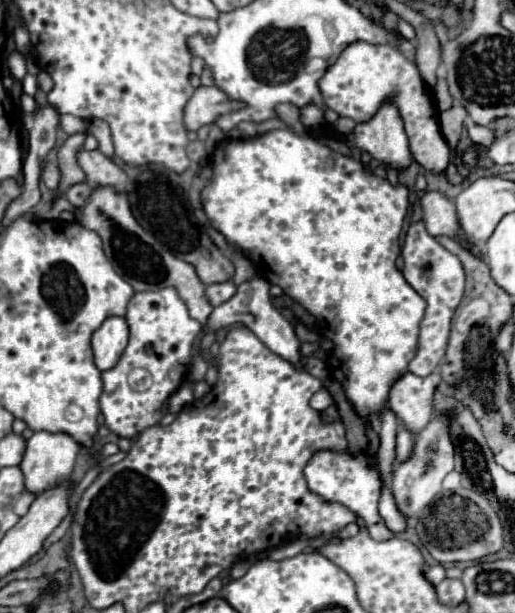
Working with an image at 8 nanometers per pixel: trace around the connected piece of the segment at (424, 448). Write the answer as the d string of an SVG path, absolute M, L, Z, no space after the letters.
M434 413L430 423L414 437L412 455L400 465L396 465L392 493L398 503L398 509L406 517L416 515L426 505L430 505L434 497L442 491L444 477L454 469L454 443L450 439L450 423L452 423L452 413Z

